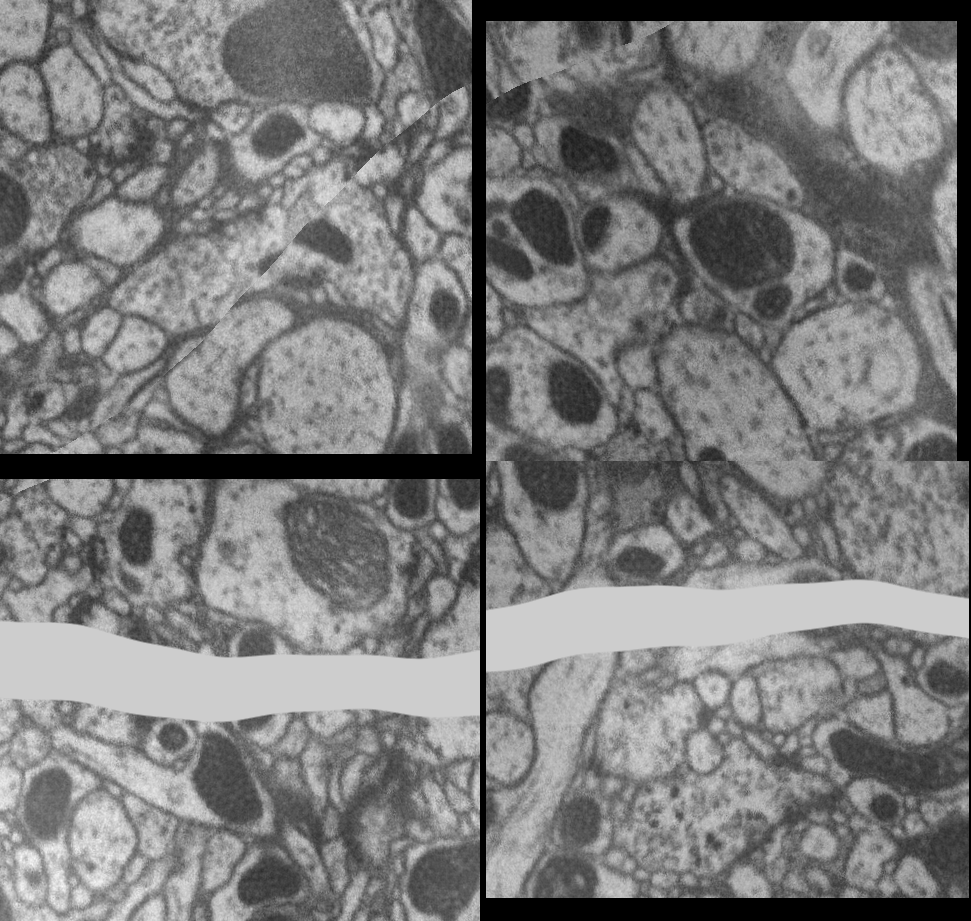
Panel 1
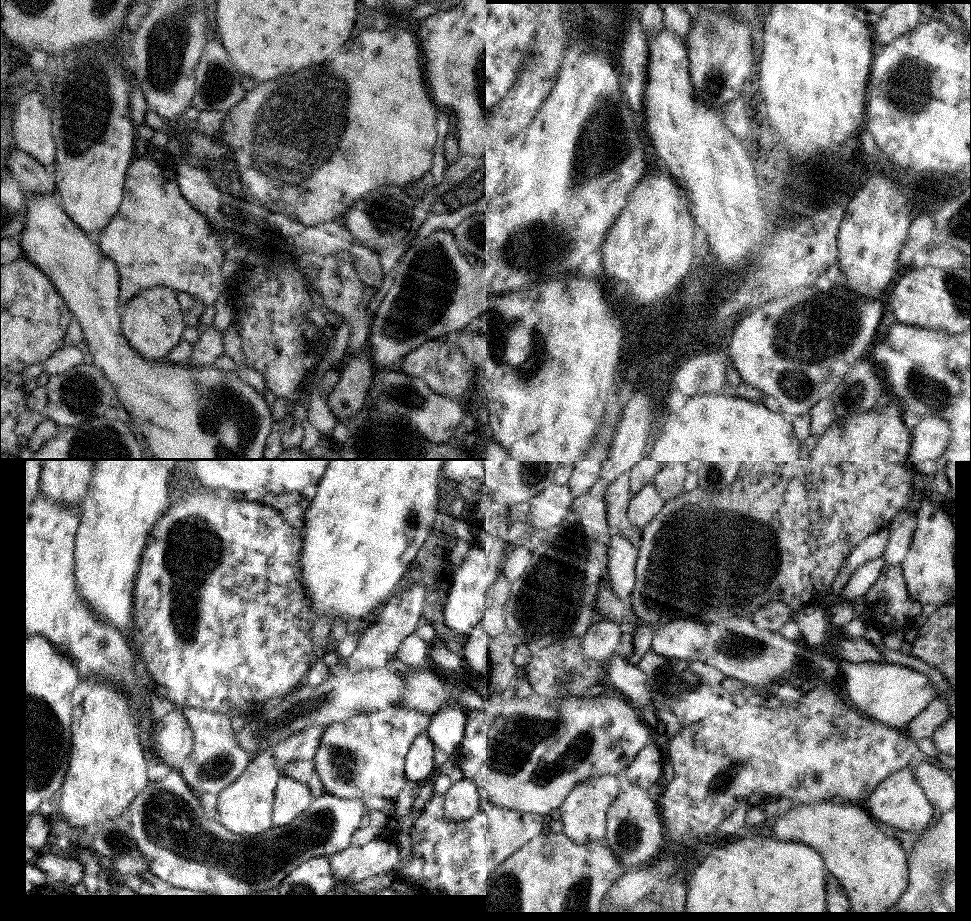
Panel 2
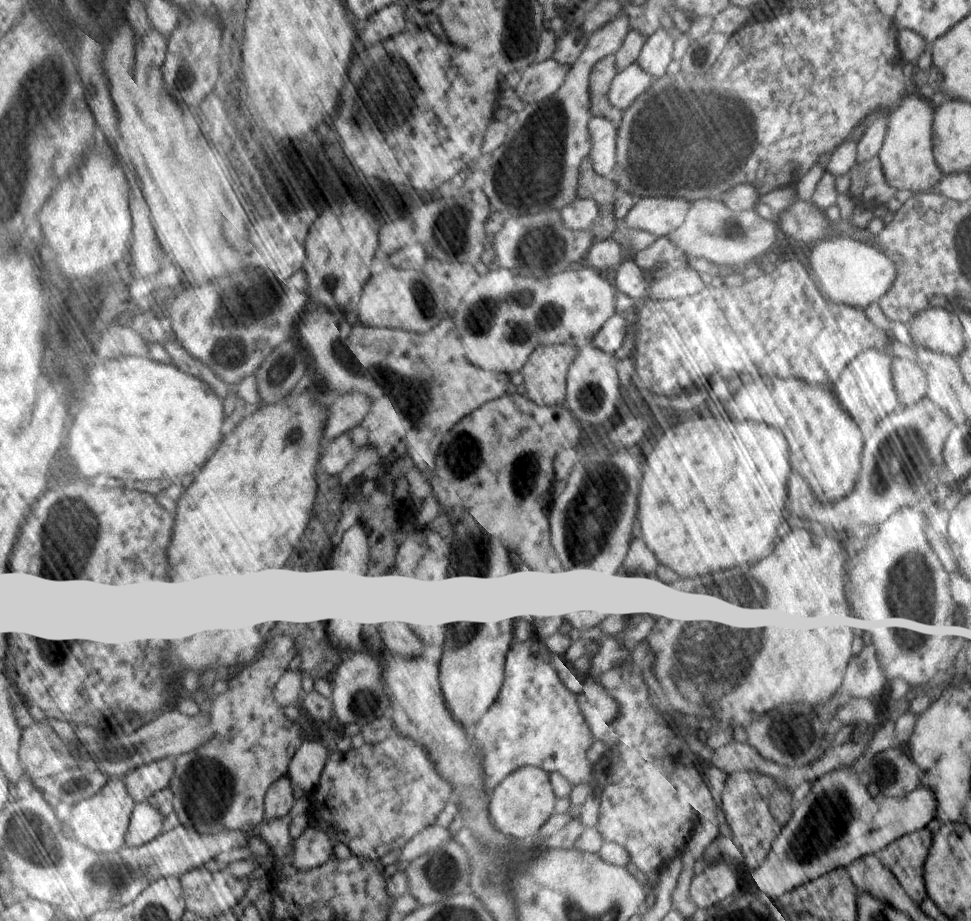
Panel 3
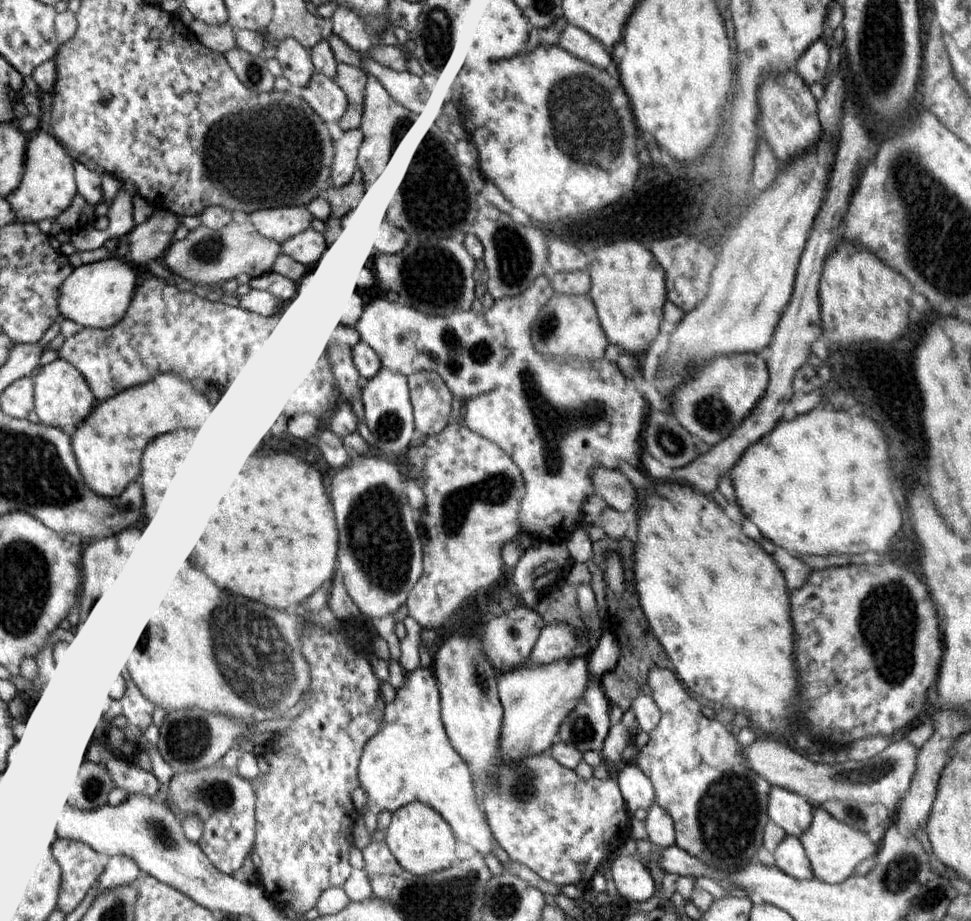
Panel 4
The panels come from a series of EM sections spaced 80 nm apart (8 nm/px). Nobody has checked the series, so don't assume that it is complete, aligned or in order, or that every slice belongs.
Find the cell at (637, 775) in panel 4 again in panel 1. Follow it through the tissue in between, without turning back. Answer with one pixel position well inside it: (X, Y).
(716, 688)

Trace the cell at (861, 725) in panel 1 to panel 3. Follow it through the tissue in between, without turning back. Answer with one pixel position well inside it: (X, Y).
(146, 823)

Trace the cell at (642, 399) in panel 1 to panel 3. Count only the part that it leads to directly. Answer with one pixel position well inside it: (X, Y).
(336, 454)

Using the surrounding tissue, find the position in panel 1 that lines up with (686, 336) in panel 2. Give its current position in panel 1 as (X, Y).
(873, 233)

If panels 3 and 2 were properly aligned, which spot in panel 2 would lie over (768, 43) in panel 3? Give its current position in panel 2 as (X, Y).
(783, 461)

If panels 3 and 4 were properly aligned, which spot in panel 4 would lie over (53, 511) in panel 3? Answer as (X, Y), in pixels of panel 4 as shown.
(909, 591)

